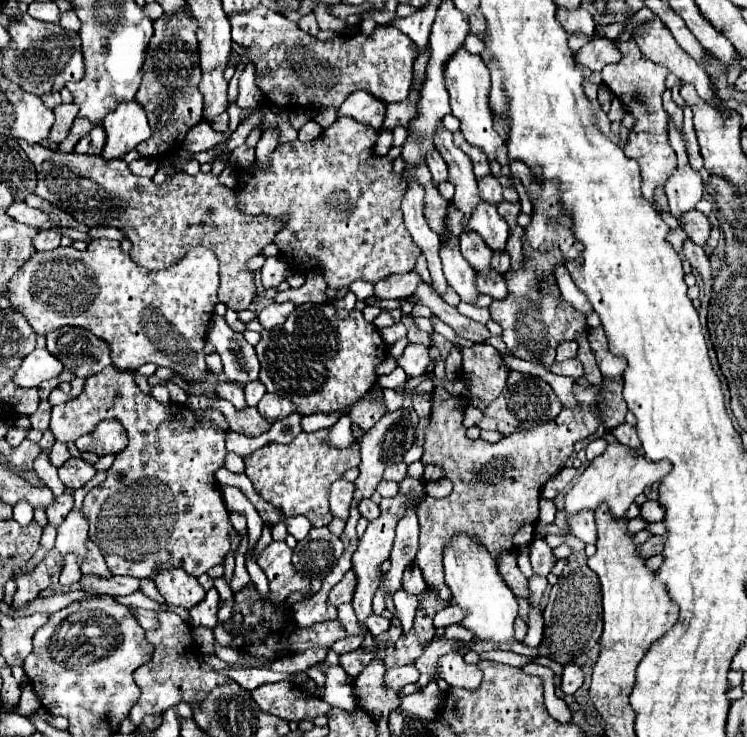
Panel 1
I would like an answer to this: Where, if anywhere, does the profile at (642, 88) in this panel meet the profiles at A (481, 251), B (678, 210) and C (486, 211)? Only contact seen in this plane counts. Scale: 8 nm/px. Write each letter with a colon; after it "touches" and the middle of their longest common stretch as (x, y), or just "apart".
A: apart
B: touches (670, 177)
C: apart

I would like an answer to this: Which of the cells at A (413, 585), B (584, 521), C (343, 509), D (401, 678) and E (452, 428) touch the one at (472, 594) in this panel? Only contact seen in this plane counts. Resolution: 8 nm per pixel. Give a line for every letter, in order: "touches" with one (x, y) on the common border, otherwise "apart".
A: apart
B: apart
C: apart
D: apart
E: touches (447, 547)

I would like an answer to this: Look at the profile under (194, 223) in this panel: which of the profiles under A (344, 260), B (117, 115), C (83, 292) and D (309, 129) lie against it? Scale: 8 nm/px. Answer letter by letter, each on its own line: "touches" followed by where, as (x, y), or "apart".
A: touches (257, 215)
B: touches (109, 159)
C: touches (179, 260)
D: apart

